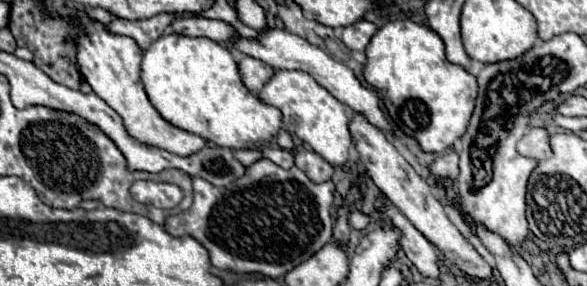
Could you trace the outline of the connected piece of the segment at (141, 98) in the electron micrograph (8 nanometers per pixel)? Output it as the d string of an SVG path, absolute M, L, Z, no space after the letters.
M76 17L76 19L86 31L86 37L78 39L78 65L84 73L84 79L86 83L90 83L92 91L122 117L126 133L146 147L158 147L180 157L188 157L204 149L206 141L202 137L196 137L194 133L184 133L182 129L168 125L168 121L164 121L148 101L148 95L140 81L142 51L136 45L136 41L132 41L130 37L112 35L106 31L102 23L92 21L88 17Z

